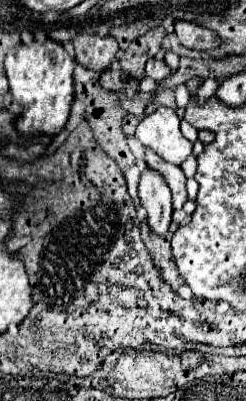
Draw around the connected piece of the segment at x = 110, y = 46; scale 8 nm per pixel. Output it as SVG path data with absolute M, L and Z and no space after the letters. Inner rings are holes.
M77 33L73 35L75 45L75 59L79 65L93 69L101 73L111 65L111 59L117 53L117 39L111 35L89 35L89 33Z

